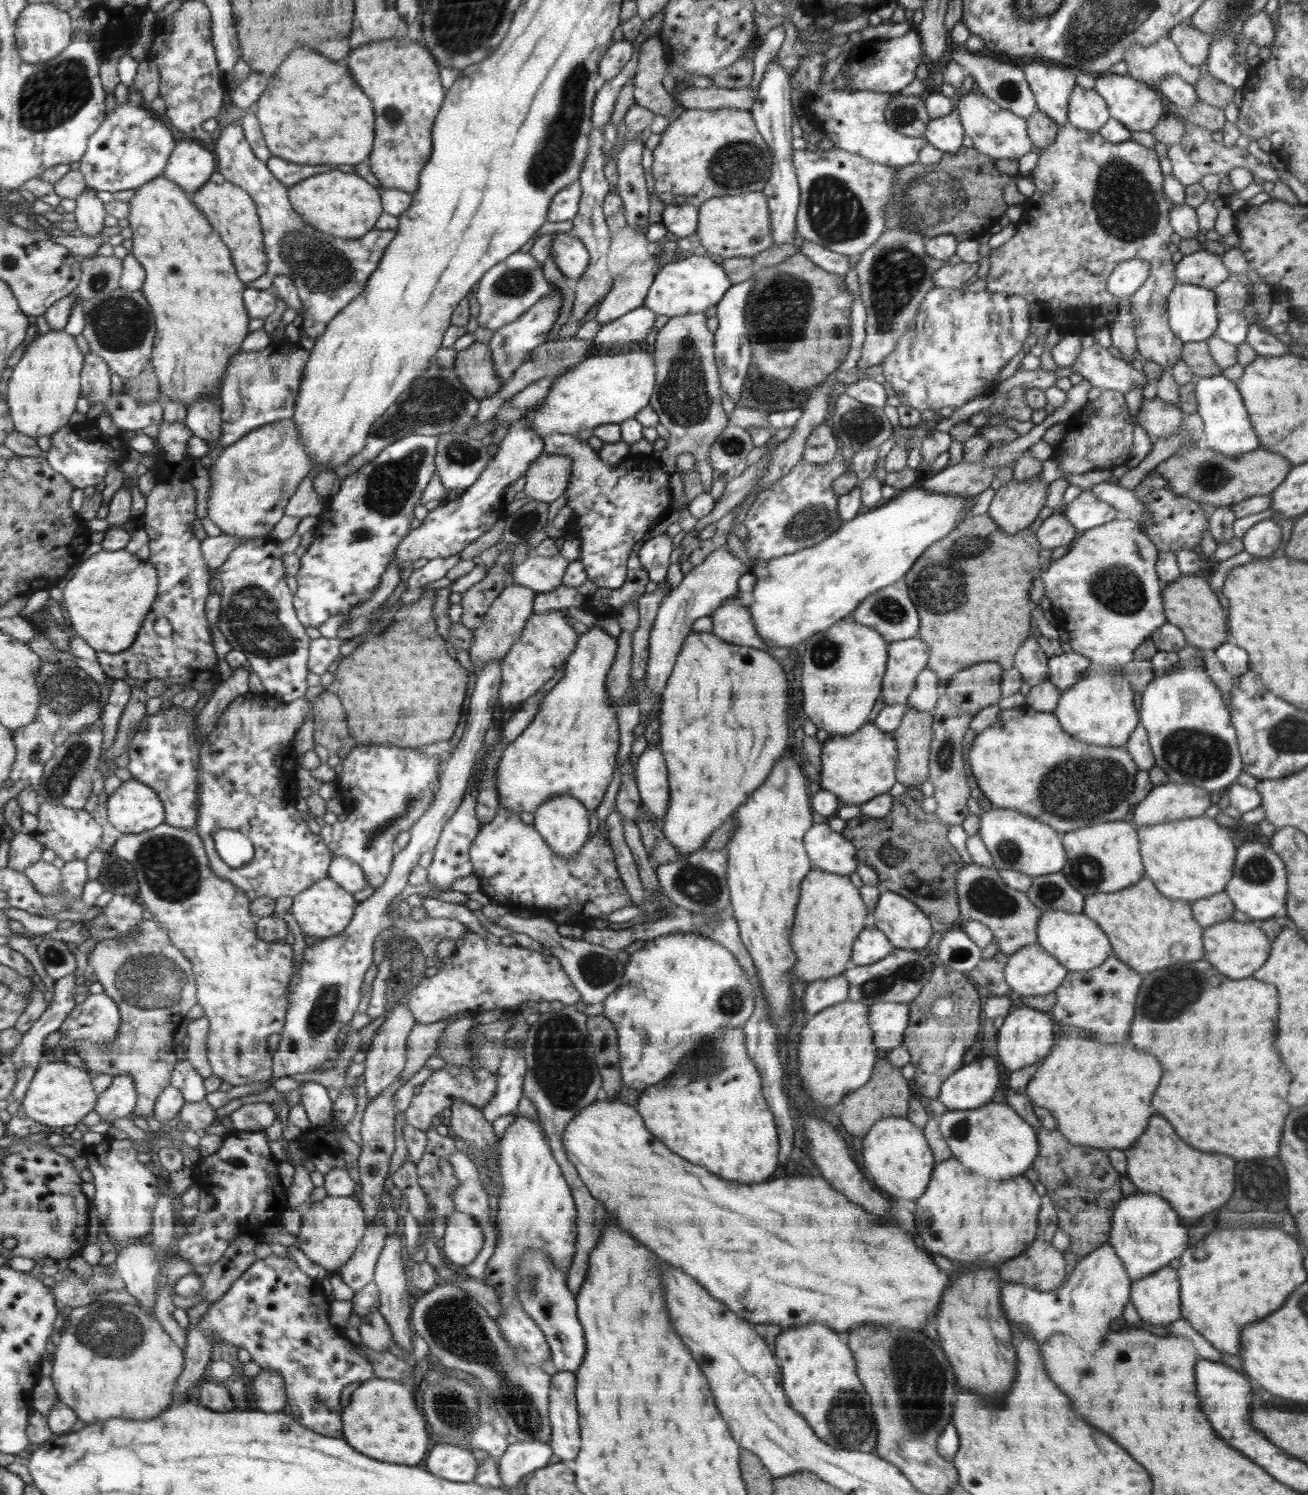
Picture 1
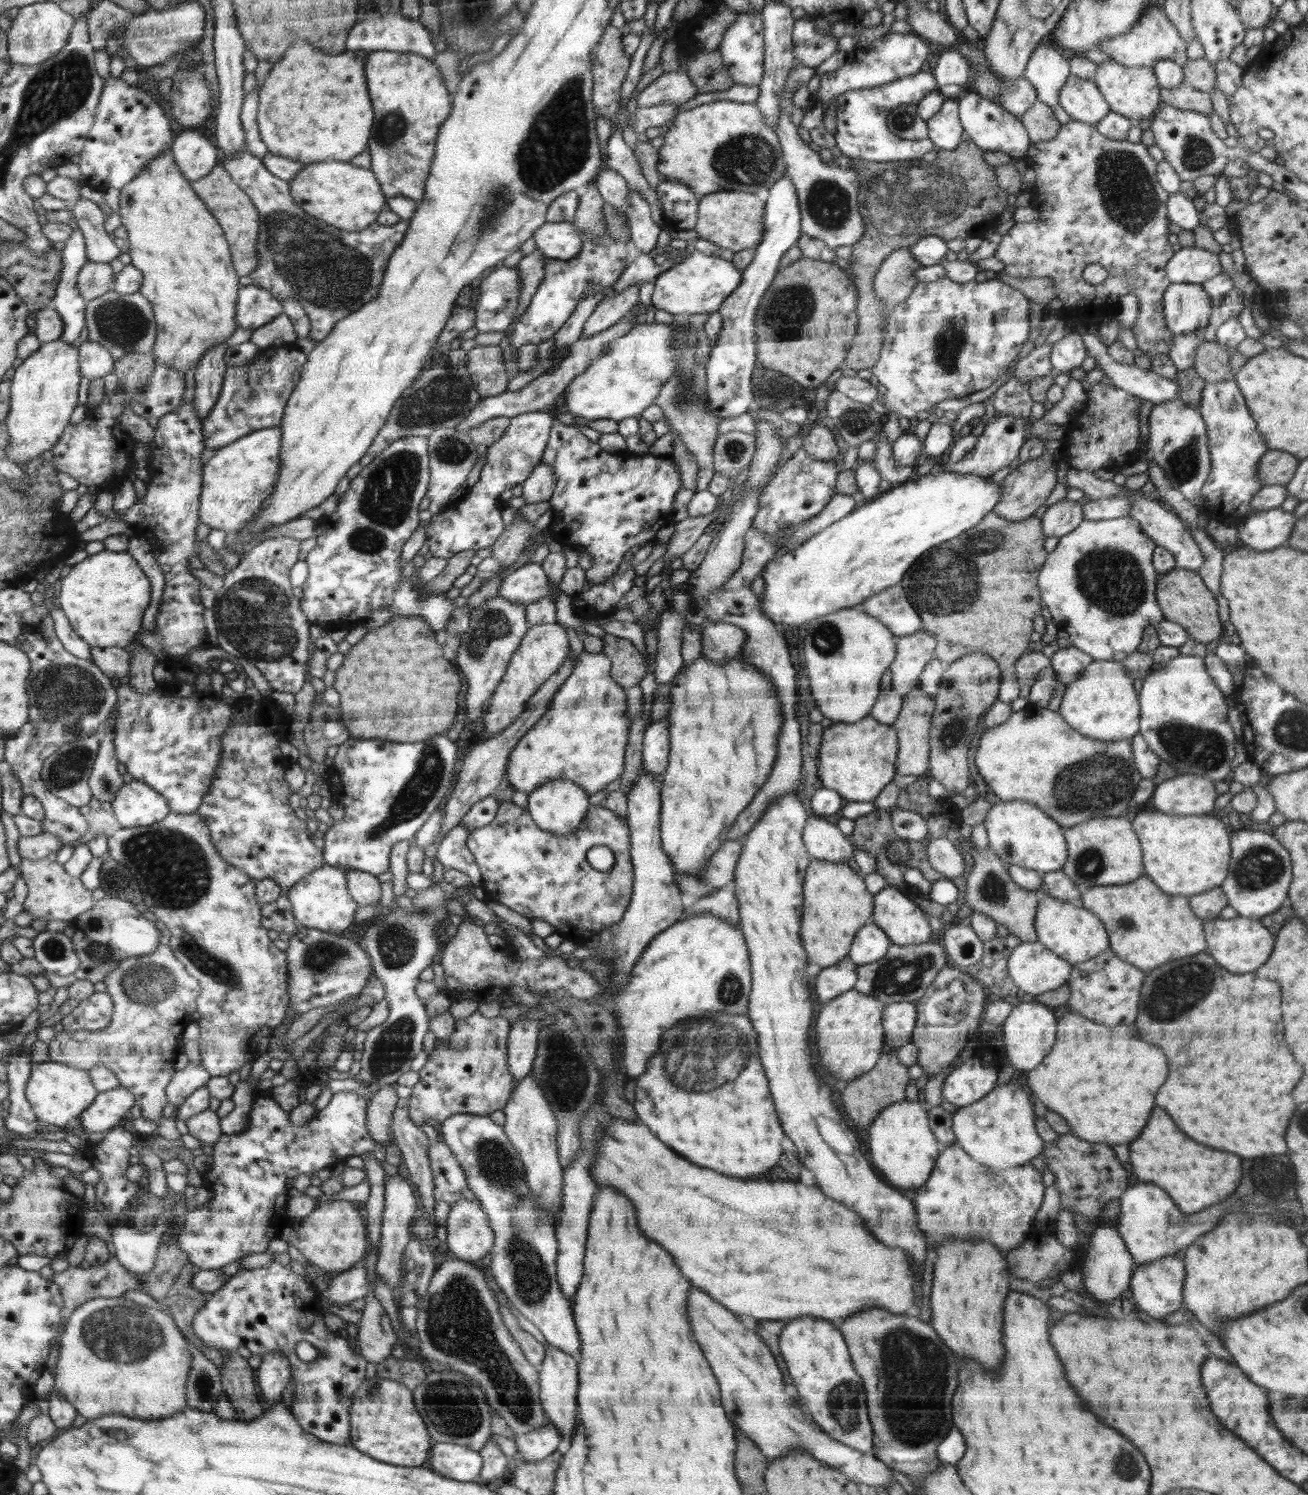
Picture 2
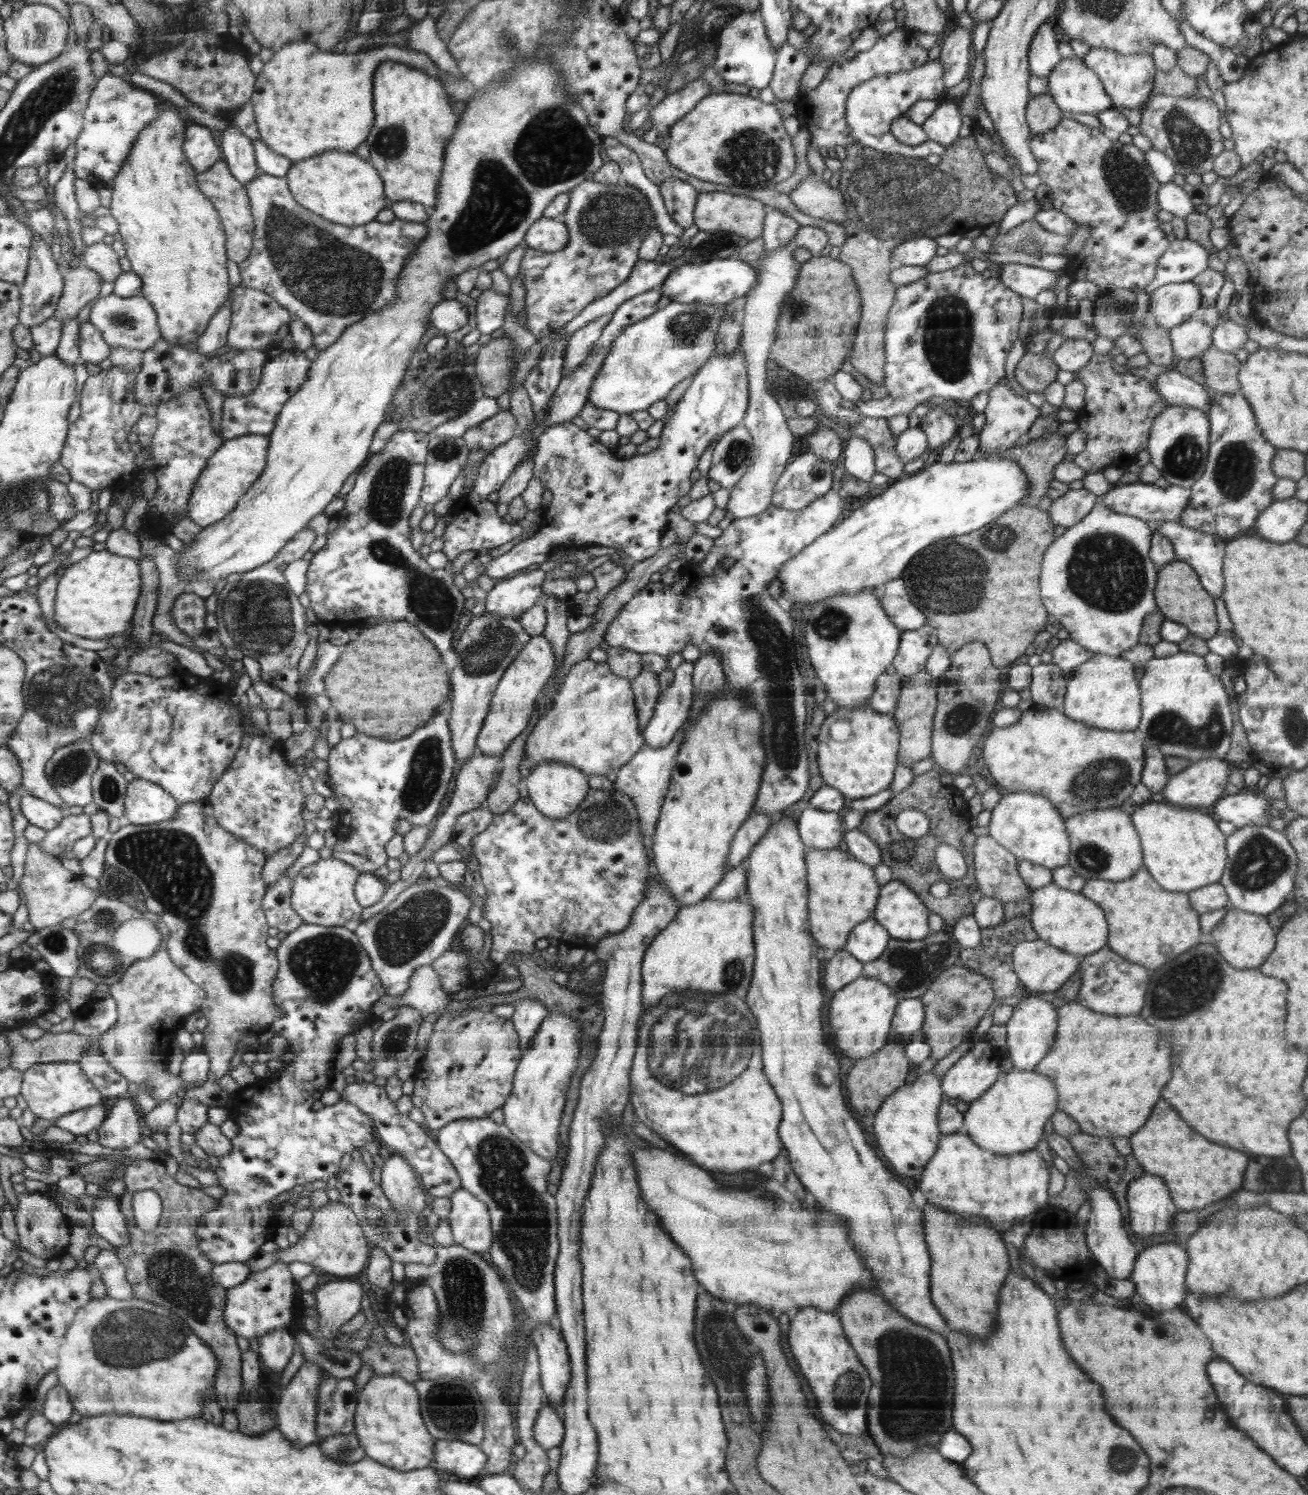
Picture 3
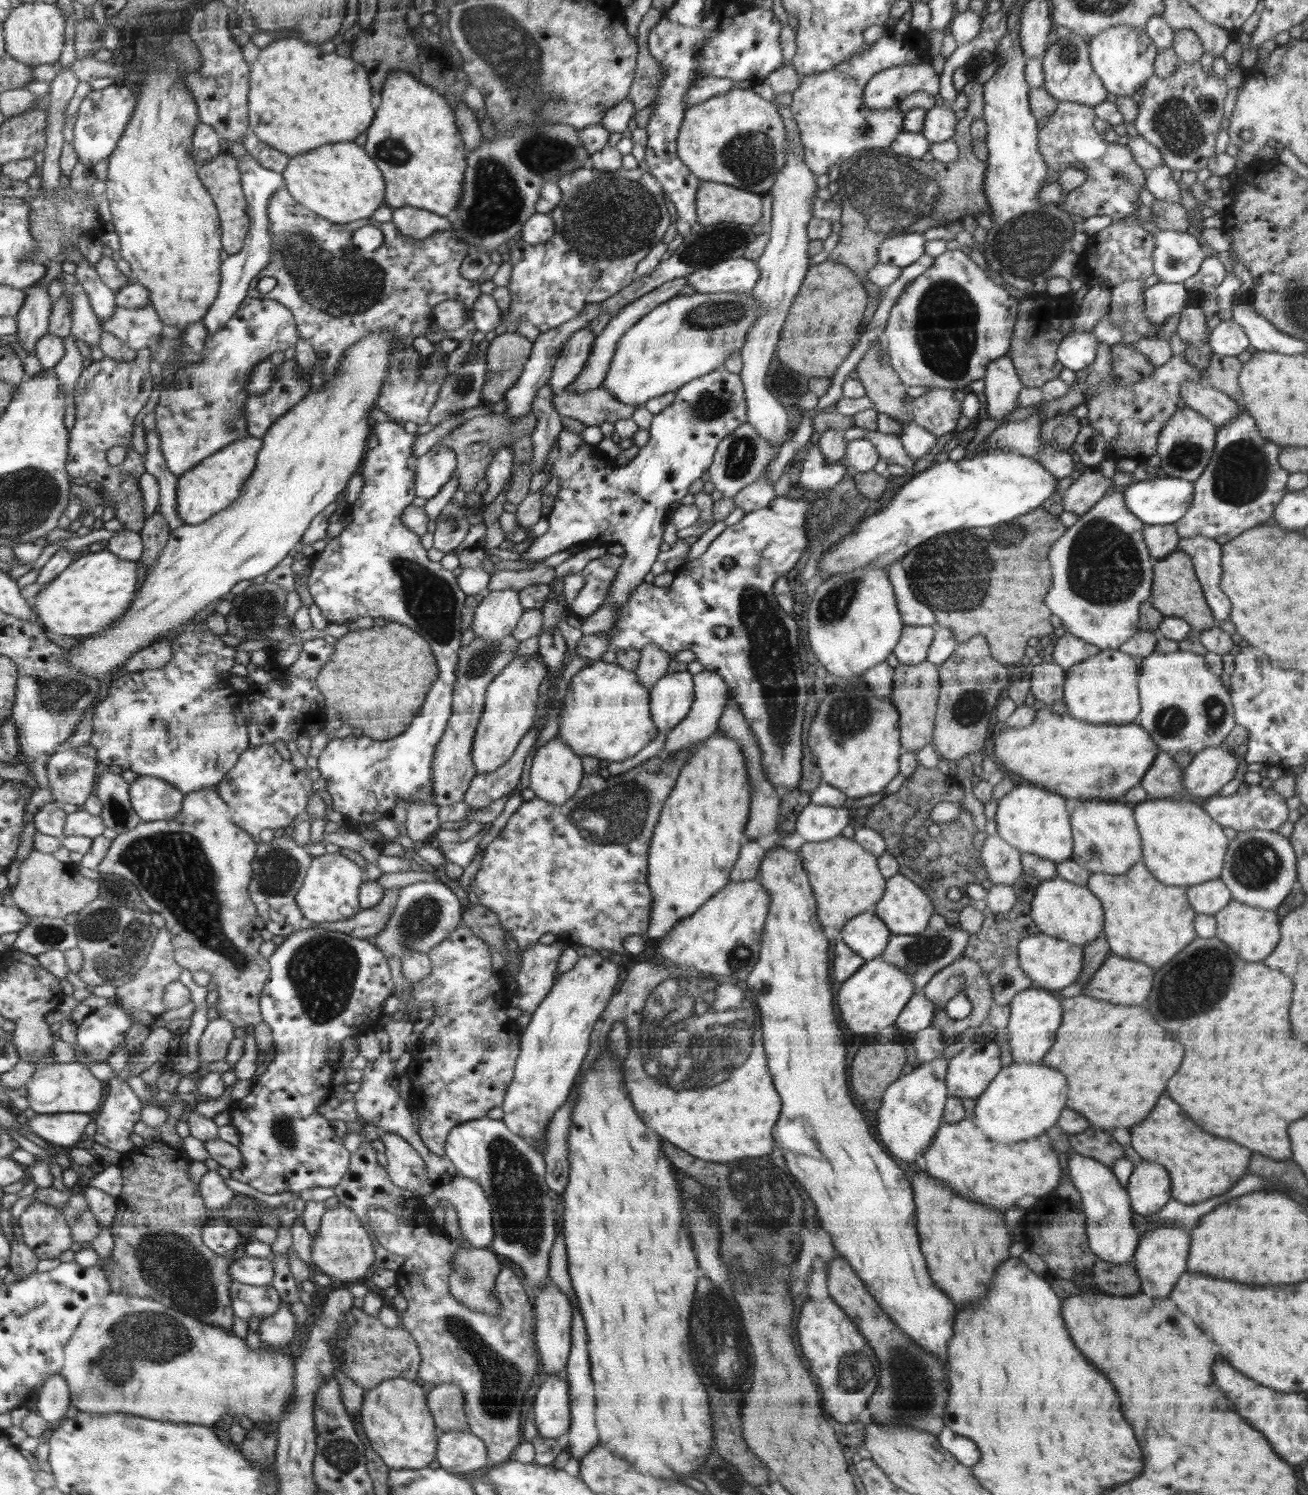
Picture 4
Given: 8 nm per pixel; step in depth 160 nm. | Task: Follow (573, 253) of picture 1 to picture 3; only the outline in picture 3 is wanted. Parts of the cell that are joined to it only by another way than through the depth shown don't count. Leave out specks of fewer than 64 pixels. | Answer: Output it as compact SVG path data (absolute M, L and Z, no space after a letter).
M543 216L531 226L524 243L542 253L552 253L564 249L569 241L569 228L562 220Z

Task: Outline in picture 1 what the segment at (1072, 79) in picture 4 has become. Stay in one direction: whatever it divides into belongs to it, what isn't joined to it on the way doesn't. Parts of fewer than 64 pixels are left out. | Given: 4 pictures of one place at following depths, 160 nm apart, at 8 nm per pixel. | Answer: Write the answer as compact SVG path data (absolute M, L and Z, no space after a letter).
M1076 85L1069 98L1068 123L1086 131L1100 131L1109 119L1107 102L1094 90Z

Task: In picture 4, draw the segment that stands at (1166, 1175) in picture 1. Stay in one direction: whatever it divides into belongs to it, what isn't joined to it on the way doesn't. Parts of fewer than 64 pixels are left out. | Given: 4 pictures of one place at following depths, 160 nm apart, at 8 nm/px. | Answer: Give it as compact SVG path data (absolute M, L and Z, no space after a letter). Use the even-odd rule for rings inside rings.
M1162 1096L1148 1118L1130 1130L1131 1144L1143 1160L1162 1164L1170 1172L1172 1198L1184 1204L1196 1204L1210 1200L1226 1190L1230 1190L1244 1170L1248 1168L1252 1152L1236 1142L1216 1138L1202 1132L1192 1120L1188 1120L1182 1108L1168 1096ZM1148 1128L1148 1130L1138 1130Z

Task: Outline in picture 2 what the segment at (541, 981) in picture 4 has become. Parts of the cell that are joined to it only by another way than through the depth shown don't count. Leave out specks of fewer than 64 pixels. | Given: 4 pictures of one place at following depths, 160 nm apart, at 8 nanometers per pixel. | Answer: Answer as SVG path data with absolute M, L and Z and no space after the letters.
M523 1018L516 1021L510 1029L508 1057L509 1070L514 1074L514 1089L517 1089L520 1080L531 1072L538 1048L540 1027L542 1027L540 1020Z

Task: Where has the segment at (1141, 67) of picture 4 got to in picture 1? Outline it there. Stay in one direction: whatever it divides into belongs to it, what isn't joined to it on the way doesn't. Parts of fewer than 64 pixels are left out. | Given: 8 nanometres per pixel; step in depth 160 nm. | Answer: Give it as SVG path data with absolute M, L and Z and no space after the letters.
M1108 72L1096 76L1095 81L1094 90L1107 102L1109 118L1118 119L1118 122L1126 126L1130 133L1150 132L1162 118L1164 104L1162 104L1162 94L1157 88L1152 88L1129 74L1118 75Z

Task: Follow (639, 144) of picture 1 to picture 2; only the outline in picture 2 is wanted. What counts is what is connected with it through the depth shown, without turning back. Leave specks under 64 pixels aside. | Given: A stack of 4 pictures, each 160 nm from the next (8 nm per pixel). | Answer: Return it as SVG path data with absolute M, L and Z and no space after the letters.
M630 191L630 204L625 210L629 239L641 254L653 254L660 225L653 221L651 206L638 192Z

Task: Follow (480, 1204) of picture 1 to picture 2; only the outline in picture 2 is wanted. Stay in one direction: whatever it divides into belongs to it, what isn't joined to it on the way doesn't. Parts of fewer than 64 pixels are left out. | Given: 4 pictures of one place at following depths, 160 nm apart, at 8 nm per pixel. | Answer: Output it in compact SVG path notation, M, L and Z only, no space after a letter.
M443 1141L428 1145L428 1158L434 1183L434 1198L452 1206L458 1200L477 1200L470 1190L466 1173Z

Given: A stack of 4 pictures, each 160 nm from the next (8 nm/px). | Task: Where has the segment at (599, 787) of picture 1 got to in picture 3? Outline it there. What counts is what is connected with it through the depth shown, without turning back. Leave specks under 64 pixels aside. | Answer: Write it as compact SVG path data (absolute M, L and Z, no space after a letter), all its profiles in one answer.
M587 659L574 665L552 699L552 706L536 718L530 736L526 736L525 757L530 760L531 769L541 762L559 760L578 767L587 778L591 774L606 776L628 764L640 748L645 748L646 740L640 727L640 716L637 714L636 695L633 693L632 682L614 674L605 662L592 662Z

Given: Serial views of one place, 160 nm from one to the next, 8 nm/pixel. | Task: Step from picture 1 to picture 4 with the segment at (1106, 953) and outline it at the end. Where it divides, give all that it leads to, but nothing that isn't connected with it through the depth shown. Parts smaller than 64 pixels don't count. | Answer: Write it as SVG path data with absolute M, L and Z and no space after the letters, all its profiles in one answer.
M1056 876L1041 881L1031 902L1031 919L1039 932L1077 944L1088 944L1103 932L1104 913L1101 902L1088 887Z

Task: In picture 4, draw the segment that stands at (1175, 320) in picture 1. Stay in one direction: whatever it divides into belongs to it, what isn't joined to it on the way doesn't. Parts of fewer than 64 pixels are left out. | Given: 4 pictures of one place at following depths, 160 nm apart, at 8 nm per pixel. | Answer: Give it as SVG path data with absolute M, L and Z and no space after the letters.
M1162 282L1153 284L1144 291L1144 314L1152 324L1165 323L1172 314L1186 307L1188 298L1183 283Z

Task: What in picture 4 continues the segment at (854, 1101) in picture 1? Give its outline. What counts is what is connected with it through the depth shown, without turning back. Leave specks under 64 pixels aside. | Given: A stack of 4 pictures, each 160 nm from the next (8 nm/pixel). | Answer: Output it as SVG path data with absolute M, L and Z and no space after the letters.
M869 1043L861 1046L852 1061L852 1087L854 1088L856 1103L863 1110L876 1110L881 1108L885 1091L900 1079L902 1068L906 1064L904 1044L878 1044Z

